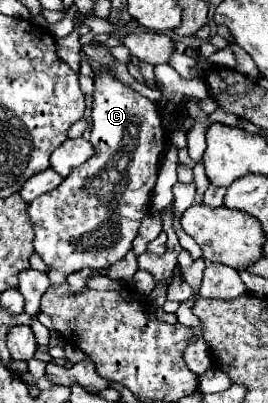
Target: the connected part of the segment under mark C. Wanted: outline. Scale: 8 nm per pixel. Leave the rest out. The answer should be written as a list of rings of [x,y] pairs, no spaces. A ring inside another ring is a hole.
[[[85,47],[83,53],[97,61],[103,69],[101,73],[93,75],[95,83],[95,105],[93,105],[93,129],[91,129],[91,143],[95,147],[95,155],[81,167],[77,167],[59,187],[55,187],[49,193],[43,193],[35,201],[29,203],[29,217],[35,229],[35,251],[37,255],[51,265],[51,271],[47,273],[49,281],[53,285],[65,283],[67,275],[81,269],[107,269],[113,263],[121,261],[127,251],[131,249],[133,239],[137,237],[137,229],[141,219],[149,213],[149,199],[157,181],[157,169],[161,163],[161,151],[167,147],[167,131],[163,127],[163,119],[159,115],[159,109],[153,101],[131,89],[129,85],[123,85],[109,73],[115,57],[109,53],[107,47]],[[109,199],[117,199],[115,205],[109,205]]]

